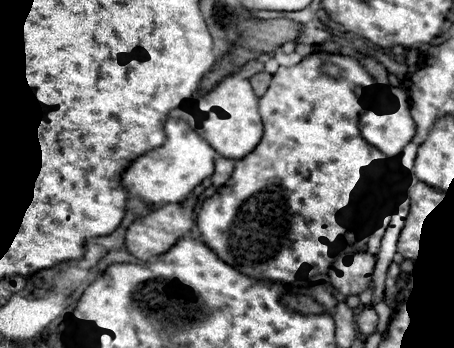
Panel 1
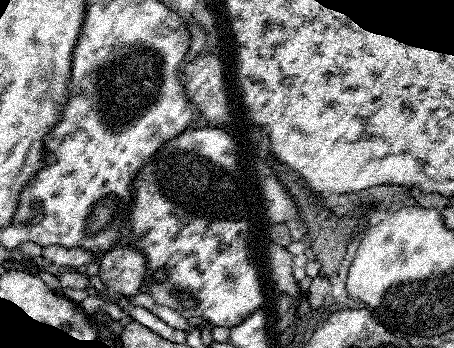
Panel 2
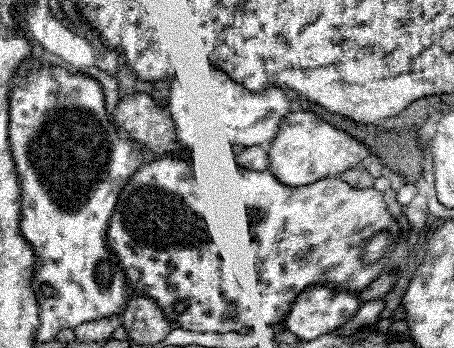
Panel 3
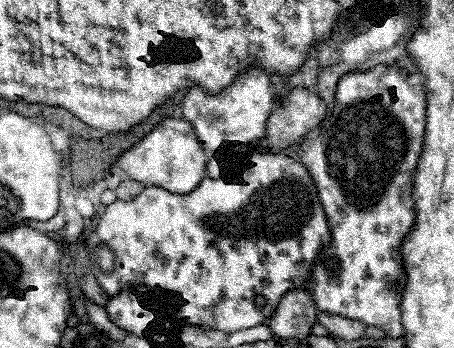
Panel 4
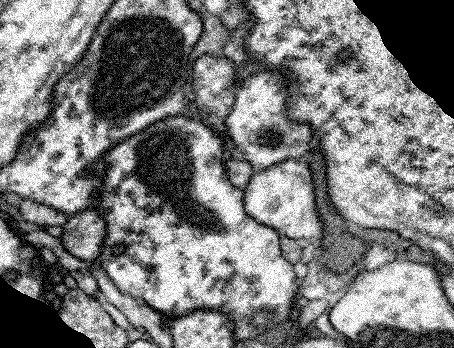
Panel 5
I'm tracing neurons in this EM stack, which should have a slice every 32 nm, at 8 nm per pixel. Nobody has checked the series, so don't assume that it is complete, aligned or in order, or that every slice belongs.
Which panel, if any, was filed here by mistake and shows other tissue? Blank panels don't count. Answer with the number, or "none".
none

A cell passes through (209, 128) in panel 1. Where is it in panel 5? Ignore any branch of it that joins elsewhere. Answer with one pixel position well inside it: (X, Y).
(282, 198)

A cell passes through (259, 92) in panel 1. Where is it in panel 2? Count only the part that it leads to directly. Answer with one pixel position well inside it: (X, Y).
(279, 234)

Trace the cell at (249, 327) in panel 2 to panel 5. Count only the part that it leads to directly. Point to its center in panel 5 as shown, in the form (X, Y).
(209, 335)

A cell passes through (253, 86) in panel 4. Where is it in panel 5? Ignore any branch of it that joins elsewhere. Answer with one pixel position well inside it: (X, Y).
(258, 125)

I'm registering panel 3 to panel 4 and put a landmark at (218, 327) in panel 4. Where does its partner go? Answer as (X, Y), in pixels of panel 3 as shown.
(231, 328)

